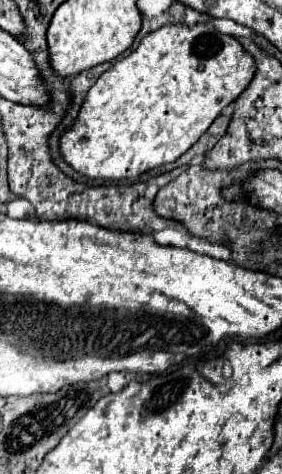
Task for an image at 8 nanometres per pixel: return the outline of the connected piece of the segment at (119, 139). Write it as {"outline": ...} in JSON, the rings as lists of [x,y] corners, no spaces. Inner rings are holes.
{"outline":[[[164,25],[158,31],[148,33],[138,49],[98,77],[90,87],[76,121],[60,135],[60,153],[64,161],[86,179],[122,181],[174,163],[200,139],[220,111],[248,87],[254,71],[254,59],[242,45],[234,37],[216,31],[212,25]]]}

